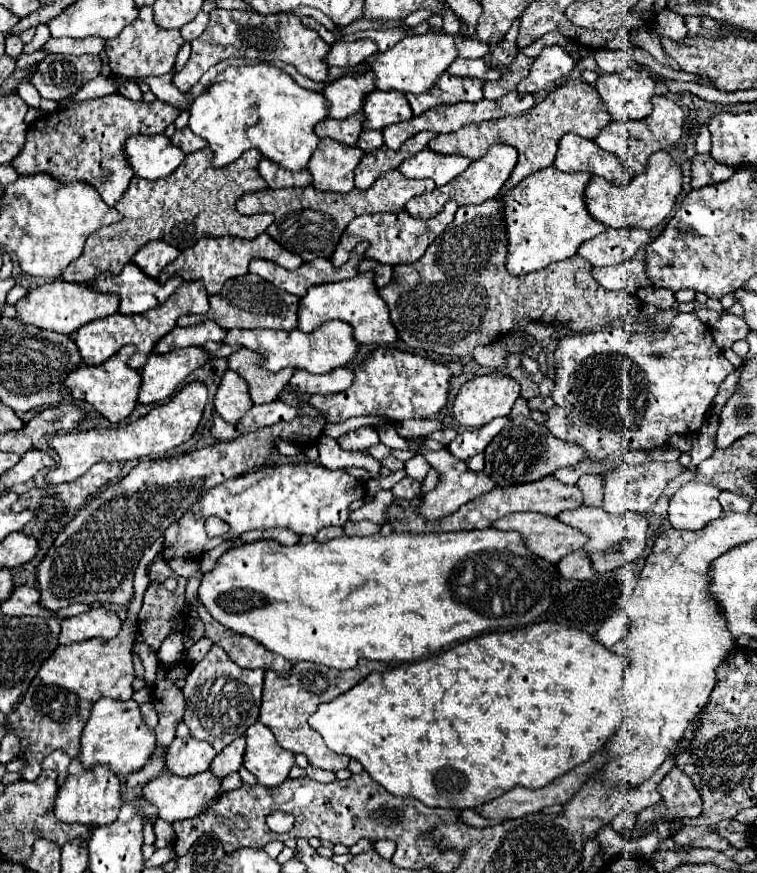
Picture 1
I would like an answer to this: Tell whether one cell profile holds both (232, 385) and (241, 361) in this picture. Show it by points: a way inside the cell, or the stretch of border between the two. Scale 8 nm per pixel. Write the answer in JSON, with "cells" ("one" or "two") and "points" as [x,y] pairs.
{"cells":"two","points":[[229,370],[237,372],[238,376],[241,376],[249,384],[250,400],[252,404]]}

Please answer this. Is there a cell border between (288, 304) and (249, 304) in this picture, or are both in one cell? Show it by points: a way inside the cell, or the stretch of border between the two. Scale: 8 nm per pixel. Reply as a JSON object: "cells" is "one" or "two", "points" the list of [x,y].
{"cells":"one","points":[[268,306]]}

